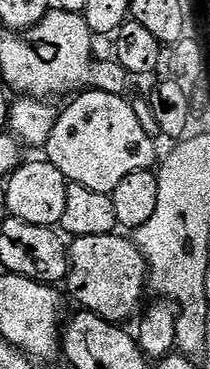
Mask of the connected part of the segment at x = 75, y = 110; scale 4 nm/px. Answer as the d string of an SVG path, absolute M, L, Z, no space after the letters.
M94 90L80 91L75 97L67 109L60 111L45 145L46 160L57 166L66 180L109 194L117 190L121 178L156 167L156 137L145 134L141 122L137 122L137 114L133 114L130 99Z

